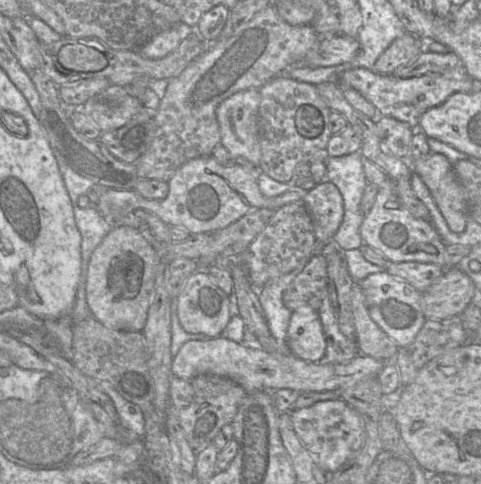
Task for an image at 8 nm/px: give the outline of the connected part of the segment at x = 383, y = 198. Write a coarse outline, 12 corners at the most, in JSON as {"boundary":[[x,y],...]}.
{"boundary":[[377,186],[363,243],[392,263],[446,268],[447,244],[395,193]]}

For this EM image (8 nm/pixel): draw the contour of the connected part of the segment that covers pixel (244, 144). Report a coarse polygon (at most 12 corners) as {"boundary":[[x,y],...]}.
{"boundary":[[258,89],[216,109],[221,141],[256,169]]}

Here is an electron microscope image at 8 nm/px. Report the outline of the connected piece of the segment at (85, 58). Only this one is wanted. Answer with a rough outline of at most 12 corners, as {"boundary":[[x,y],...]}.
{"boundary":[[65,45],[58,63],[75,72],[98,72],[105,53],[84,45]]}

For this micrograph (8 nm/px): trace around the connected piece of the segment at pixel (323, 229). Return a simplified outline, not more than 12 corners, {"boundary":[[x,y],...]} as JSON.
{"boundary":[[328,181],[305,192],[317,243],[332,241],[344,216],[343,197]]}

